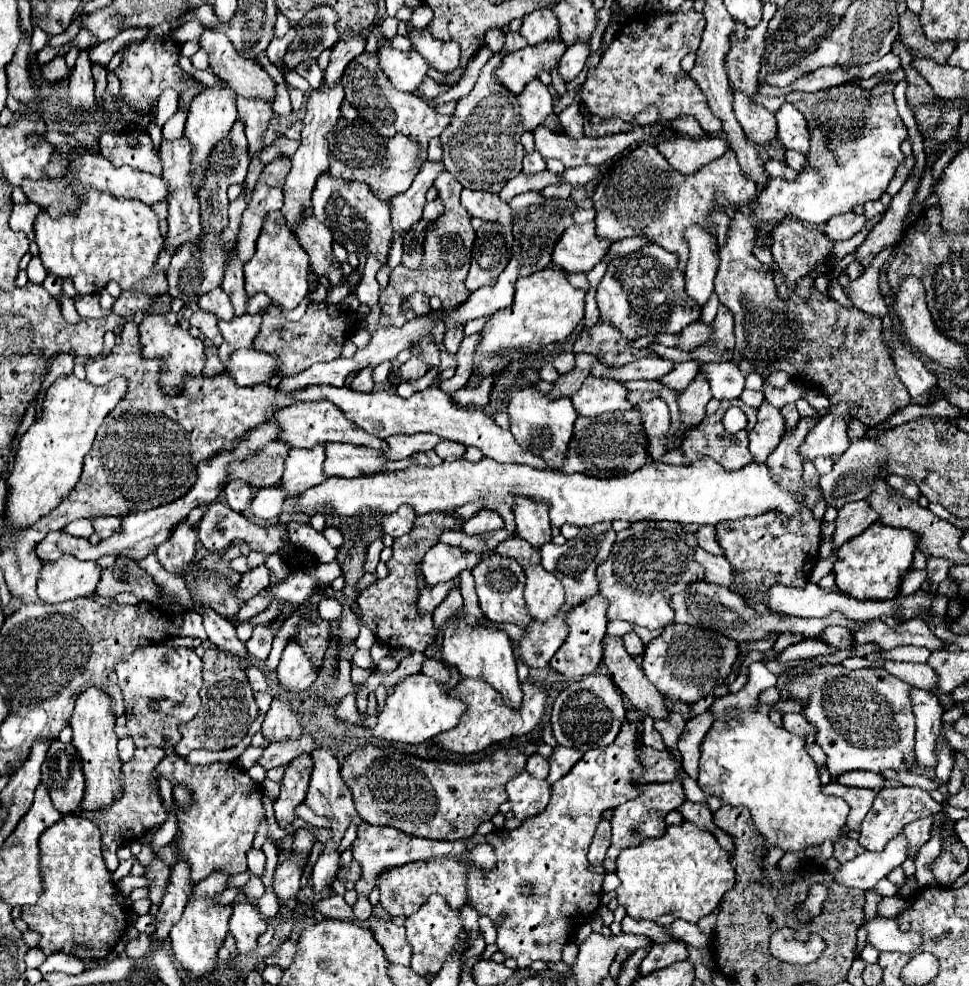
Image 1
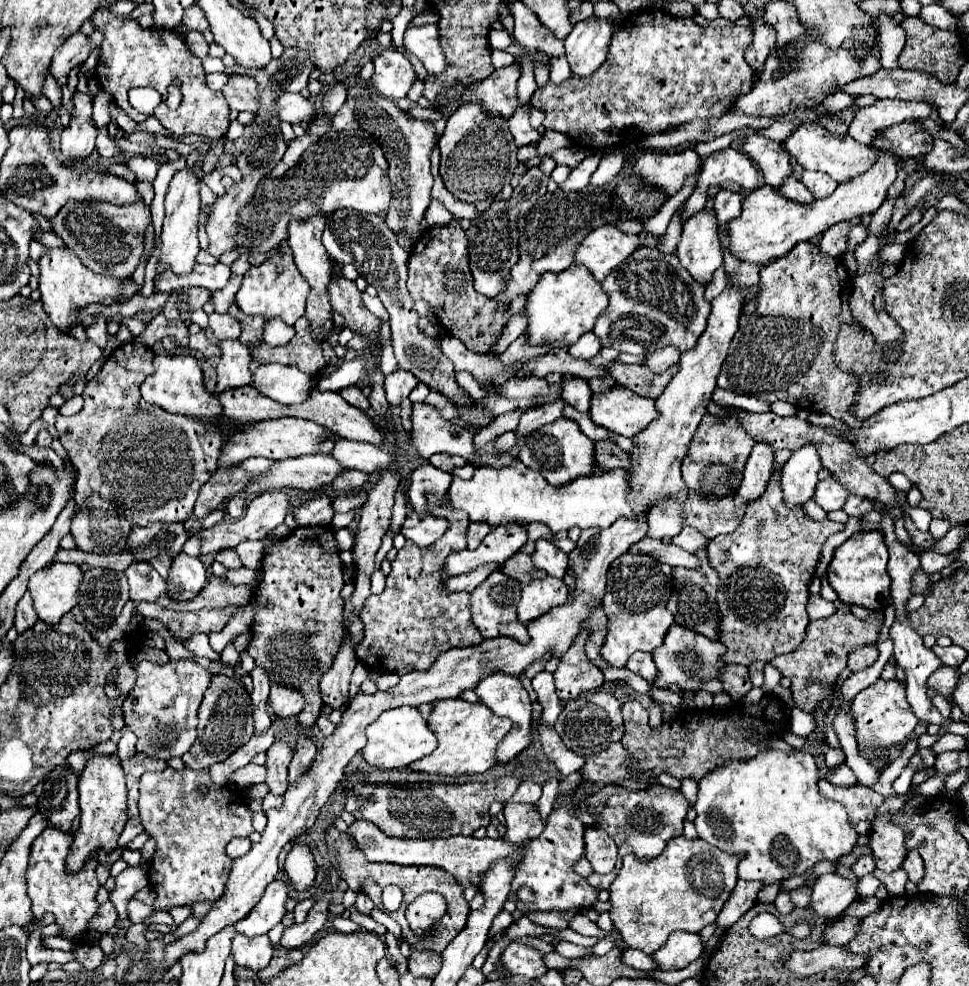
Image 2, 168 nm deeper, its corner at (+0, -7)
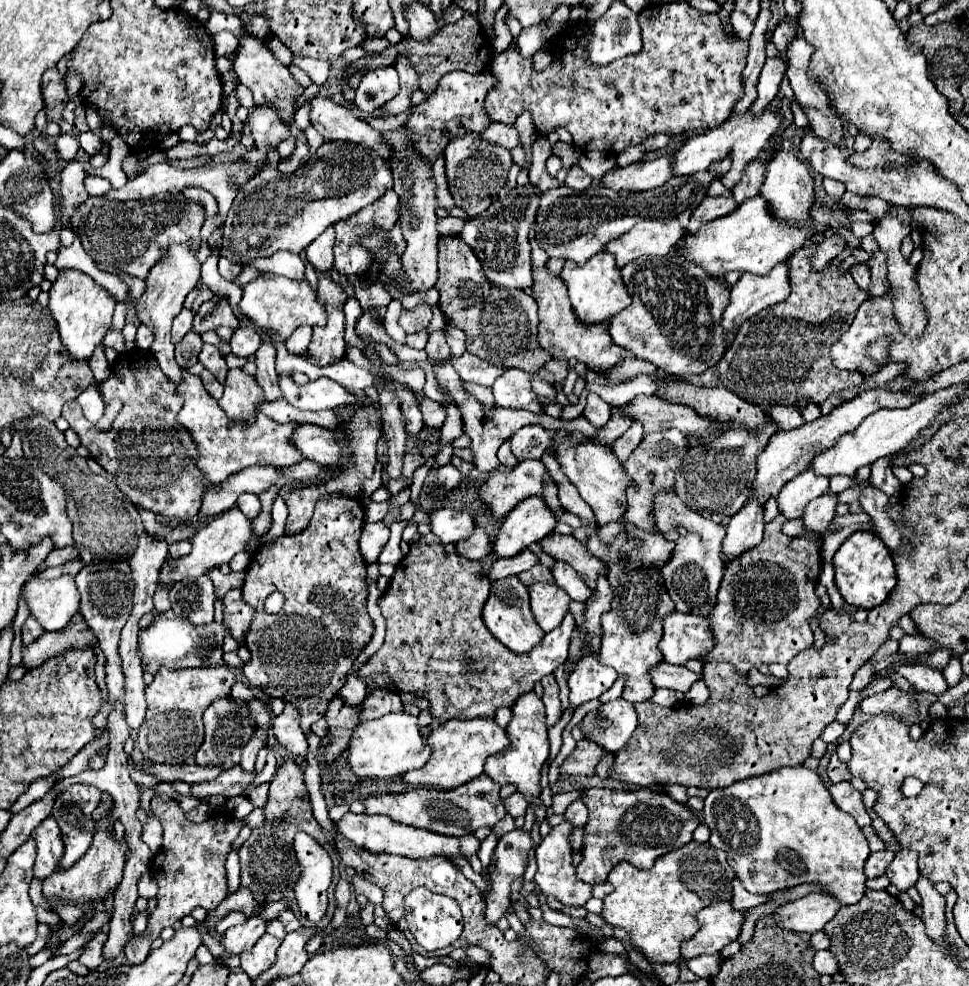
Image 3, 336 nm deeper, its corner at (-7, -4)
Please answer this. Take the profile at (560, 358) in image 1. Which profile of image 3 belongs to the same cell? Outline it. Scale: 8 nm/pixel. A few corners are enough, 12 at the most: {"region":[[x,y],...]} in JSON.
{"region":[[591,392],[583,416],[595,426],[605,426],[611,406]]}

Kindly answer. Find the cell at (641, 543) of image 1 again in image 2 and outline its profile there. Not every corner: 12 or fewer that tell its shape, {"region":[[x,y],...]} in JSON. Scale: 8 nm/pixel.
{"region":[[624,553],[610,565],[602,659],[626,667],[674,623],[672,567]]}

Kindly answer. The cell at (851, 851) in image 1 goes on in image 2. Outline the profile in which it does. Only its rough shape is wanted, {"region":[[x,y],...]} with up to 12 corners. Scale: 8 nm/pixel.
{"region":[[864,855],[852,865],[854,875],[864,877],[876,869],[874,855]]}

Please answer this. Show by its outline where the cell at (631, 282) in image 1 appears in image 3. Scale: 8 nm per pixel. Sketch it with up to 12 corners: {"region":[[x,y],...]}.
{"region":[[667,254],[621,268],[613,342],[675,374],[715,366],[729,290]]}

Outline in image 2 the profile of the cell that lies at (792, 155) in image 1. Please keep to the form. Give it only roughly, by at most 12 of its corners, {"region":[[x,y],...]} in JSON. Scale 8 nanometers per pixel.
{"region":[[804,171],[802,183],[816,199],[824,199],[838,183],[826,173]]}

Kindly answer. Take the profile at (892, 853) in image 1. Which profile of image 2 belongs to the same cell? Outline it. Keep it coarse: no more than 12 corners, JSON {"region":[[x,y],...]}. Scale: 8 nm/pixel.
{"region":[[820,875],[808,909],[834,919],[856,899],[856,883]]}

